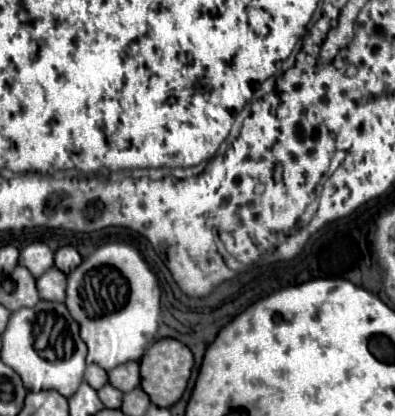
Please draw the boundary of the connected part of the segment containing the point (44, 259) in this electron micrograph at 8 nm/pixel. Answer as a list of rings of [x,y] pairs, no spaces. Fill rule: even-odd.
[[[32,243],[20,251],[18,263],[26,267],[36,279],[54,265],[54,253],[44,243]]]

